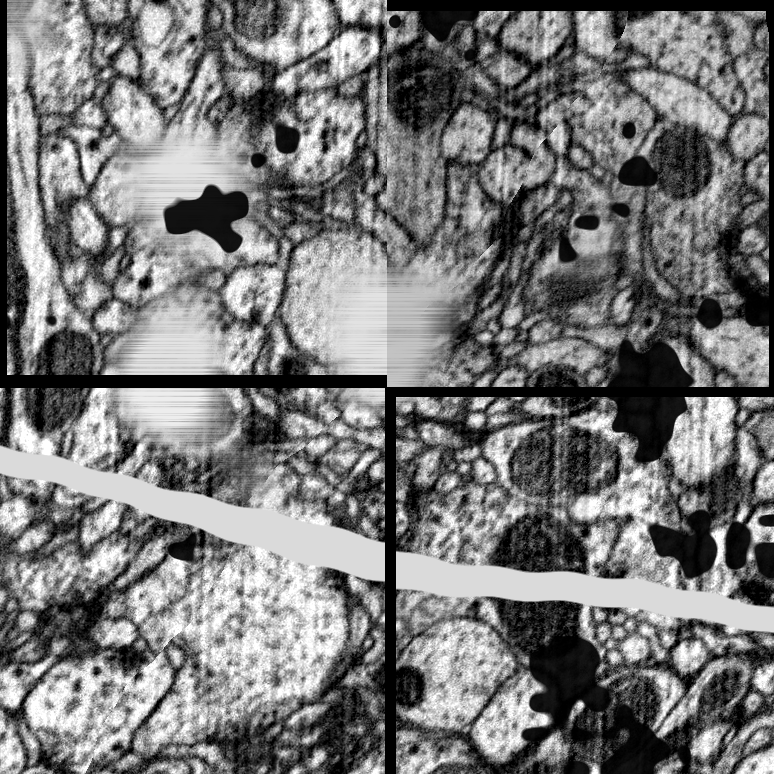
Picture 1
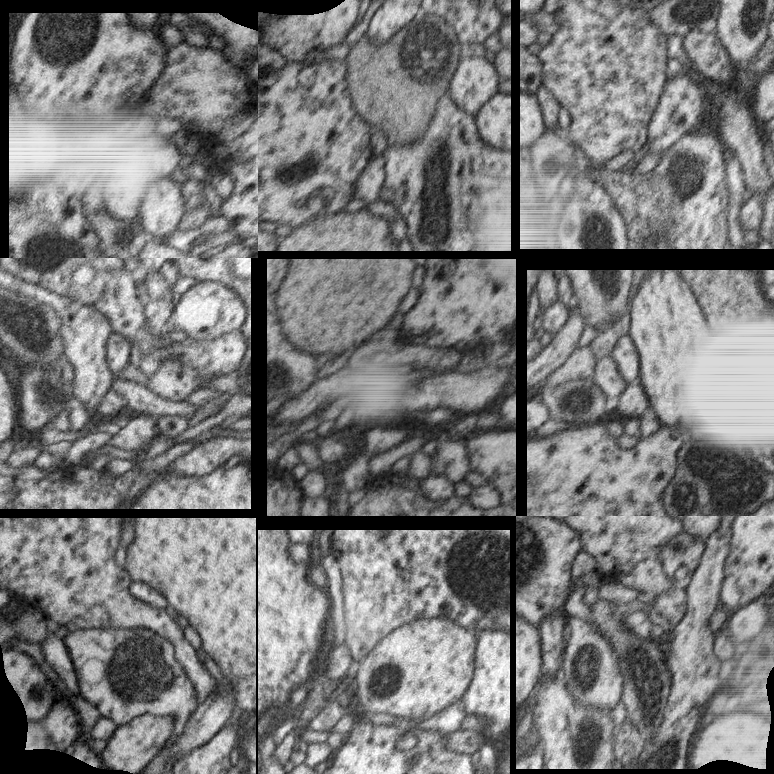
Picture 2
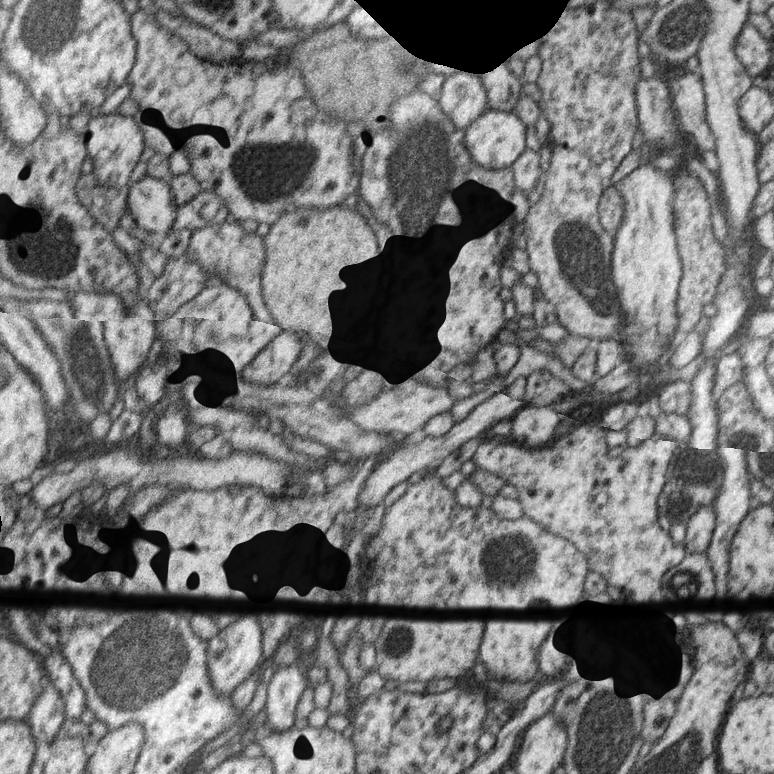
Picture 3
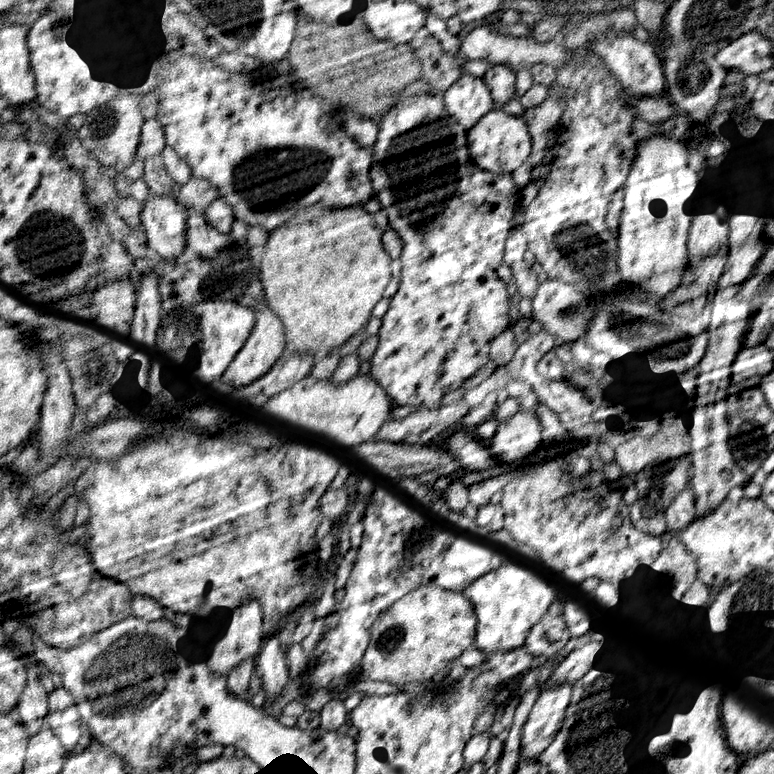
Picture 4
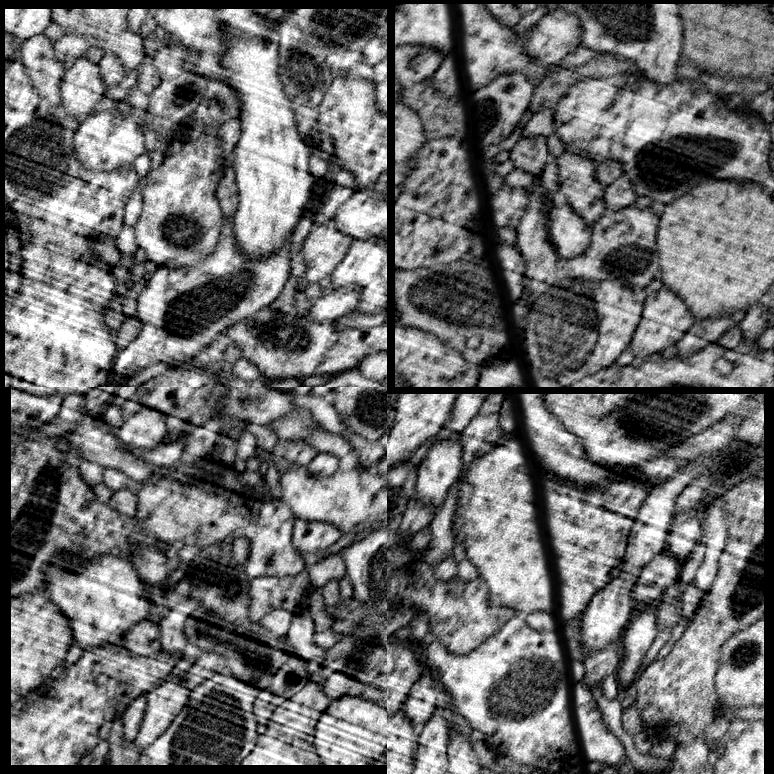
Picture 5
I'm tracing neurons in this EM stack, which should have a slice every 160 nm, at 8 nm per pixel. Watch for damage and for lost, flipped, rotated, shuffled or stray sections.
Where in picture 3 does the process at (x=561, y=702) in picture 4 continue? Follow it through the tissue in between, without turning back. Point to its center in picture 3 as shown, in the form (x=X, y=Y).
(x=543, y=747)

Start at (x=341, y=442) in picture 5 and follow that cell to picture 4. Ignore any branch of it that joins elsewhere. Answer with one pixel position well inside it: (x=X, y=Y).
(x=668, y=443)

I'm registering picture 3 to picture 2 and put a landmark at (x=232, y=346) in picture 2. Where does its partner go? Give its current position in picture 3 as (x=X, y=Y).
(x=272, y=363)

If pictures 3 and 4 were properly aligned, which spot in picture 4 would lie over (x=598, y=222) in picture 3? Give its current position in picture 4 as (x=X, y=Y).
(x=608, y=225)

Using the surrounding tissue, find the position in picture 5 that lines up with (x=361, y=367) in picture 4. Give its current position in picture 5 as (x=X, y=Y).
(x=758, y=350)

